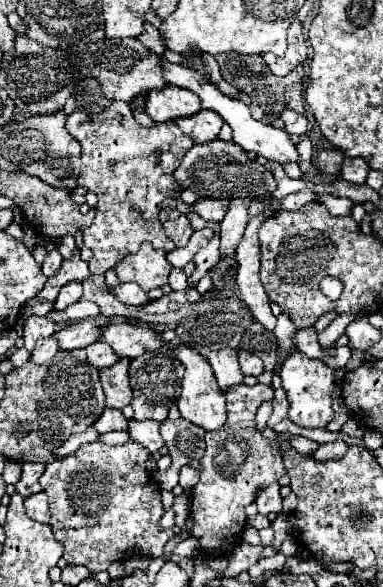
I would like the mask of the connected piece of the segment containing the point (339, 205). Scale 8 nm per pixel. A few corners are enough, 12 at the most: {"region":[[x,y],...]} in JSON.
{"region":[[319,194],[321,202],[329,214],[349,216],[349,198],[335,194]]}

